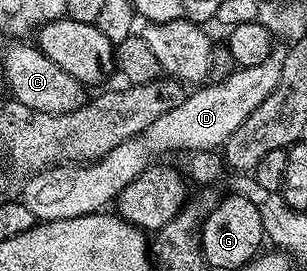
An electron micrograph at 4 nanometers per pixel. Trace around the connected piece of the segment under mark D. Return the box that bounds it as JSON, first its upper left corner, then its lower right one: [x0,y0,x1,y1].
[19,50,285,222]

